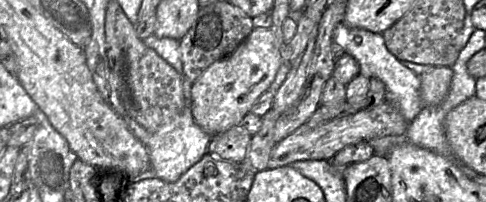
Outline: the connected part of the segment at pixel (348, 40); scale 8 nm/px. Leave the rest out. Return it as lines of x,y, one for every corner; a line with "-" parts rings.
342,22
334,30
333,41
358,61
359,74
367,78
376,77
384,83
386,100
394,105
408,122
417,117
425,107
420,96
420,78
387,49
382,34
352,28

